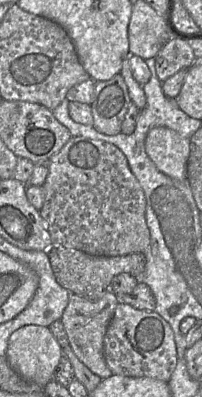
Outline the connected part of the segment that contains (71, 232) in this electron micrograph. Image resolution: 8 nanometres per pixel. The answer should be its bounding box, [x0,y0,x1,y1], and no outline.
[39,137,150,257]

